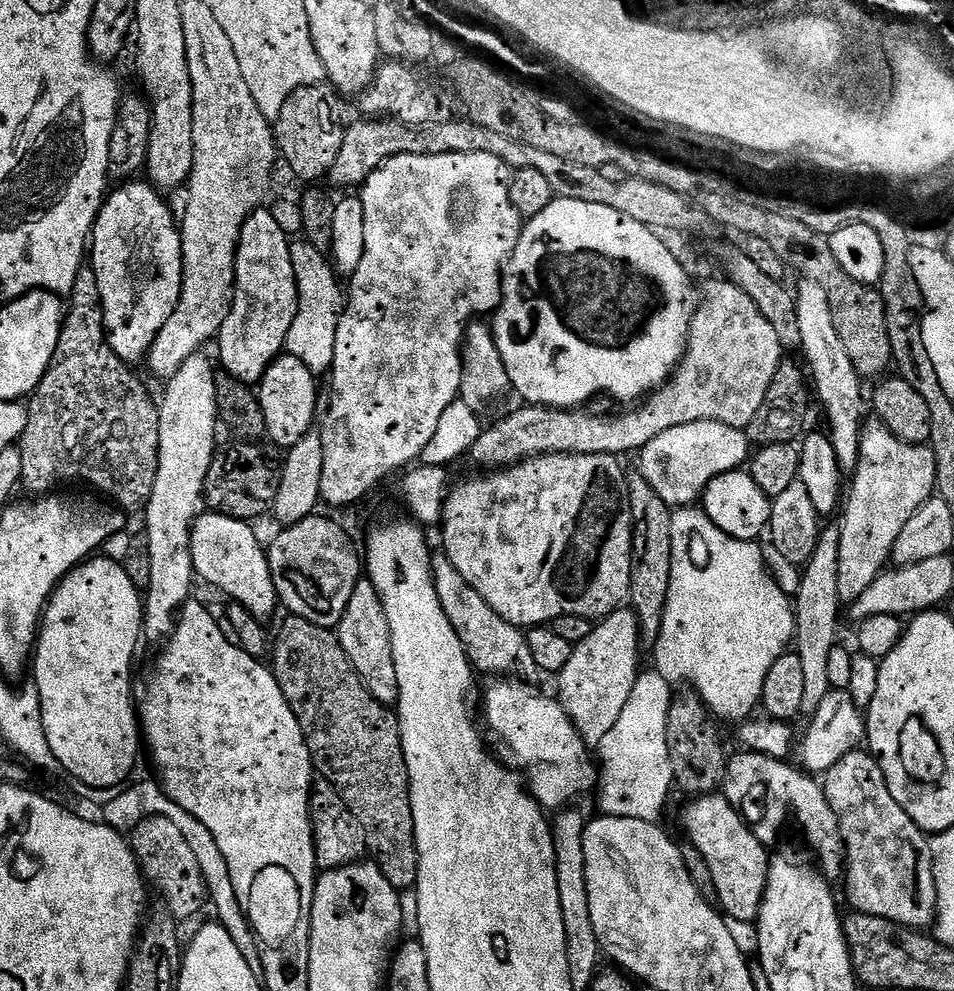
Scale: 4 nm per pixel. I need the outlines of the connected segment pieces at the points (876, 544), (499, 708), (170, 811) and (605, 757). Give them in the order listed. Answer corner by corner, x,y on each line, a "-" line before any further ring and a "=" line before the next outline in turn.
875,418
861,427
860,461
856,464
856,471
851,473
852,485
848,490
846,488
846,499
842,504
844,521
838,524
841,577
864,575
865,581
871,582
885,571
902,526
906,526
908,519
925,502
933,499
935,472
935,454
931,447
902,442
=
496,678
491,681
492,684
484,692
484,724
488,727
488,732
492,735
491,747
494,749
495,755
498,757
501,764
505,768
510,768
515,770
522,777
523,783
526,785
528,792
531,793
533,799
540,804
540,807
545,810
560,810
565,806
571,805
572,800
584,787
588,784
588,779
593,779
594,776
594,764
588,761
588,752
590,752
589,747
585,744
584,740
581,739
576,728
570,722
570,718
565,714
564,708
560,705
559,699
553,698
552,700
548,696
543,696
540,692
535,692
532,688
527,688
526,685
520,684
524,682
513,682
508,678
=
157,781
140,782
132,786
127,785
120,791
117,791
104,806
102,812
103,823
115,828
119,832
126,832
134,827
135,824
145,817
154,815
162,815
164,818
171,820
173,825
179,829
185,841
187,841
191,851
193,851
201,874
204,878
204,885
209,896
209,899
214,902
214,910
217,921
230,934
234,944
238,946
238,950
242,952
249,964
257,965
260,960
259,945
255,942
255,937
252,934
252,929
248,924
248,920
241,910
240,904
237,902
236,891
233,888
233,882
230,878
229,868
226,866
222,852
218,848
218,844
214,840
214,836
206,826
202,825
192,814
183,810
182,806
178,806
170,797
165,795
163,788
160,787
=
641,671
637,675
630,698
626,698
618,718
598,745
600,793
596,800
603,815
642,818
642,822
651,824
661,819
659,816
668,804
668,791
674,788
668,749
668,715
673,699
673,685
660,671

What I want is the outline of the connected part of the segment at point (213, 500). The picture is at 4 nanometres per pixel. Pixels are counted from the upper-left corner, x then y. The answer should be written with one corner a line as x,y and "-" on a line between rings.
236,442
233,448
228,448
213,456
212,465
208,471
208,477
204,483
204,500
207,507
213,512
220,512
223,516
229,516
235,520
256,522
259,516
264,516
273,511
278,498
278,486
280,485
280,470
282,456
275,447
267,446
260,442

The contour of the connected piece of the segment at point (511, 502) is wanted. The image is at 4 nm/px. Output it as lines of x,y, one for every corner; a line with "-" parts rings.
546,454
530,456
518,464
499,470
489,471
484,476
473,480
464,480
461,484
453,483
444,498
442,529
444,528
443,555
448,561
486,598
489,606
506,622
516,625
521,630
537,626
551,625
559,616
582,616
585,618
603,618
610,612
617,611
620,604
629,599
632,586
632,514
626,510
626,472
620,469
621,461
615,456
602,454

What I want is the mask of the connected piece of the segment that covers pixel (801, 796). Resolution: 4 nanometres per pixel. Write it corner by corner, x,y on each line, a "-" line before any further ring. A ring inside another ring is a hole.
745,751
743,755
740,760
741,766
744,767
742,815
760,843
771,846
779,838
780,831
784,828
784,820
793,816
797,826
804,831
805,842
816,851
816,856
820,859
819,871
828,878
836,875
839,877
846,860
844,840
840,837
840,823
829,808
821,781
799,767
796,769
783,764
785,761
775,756
750,751

